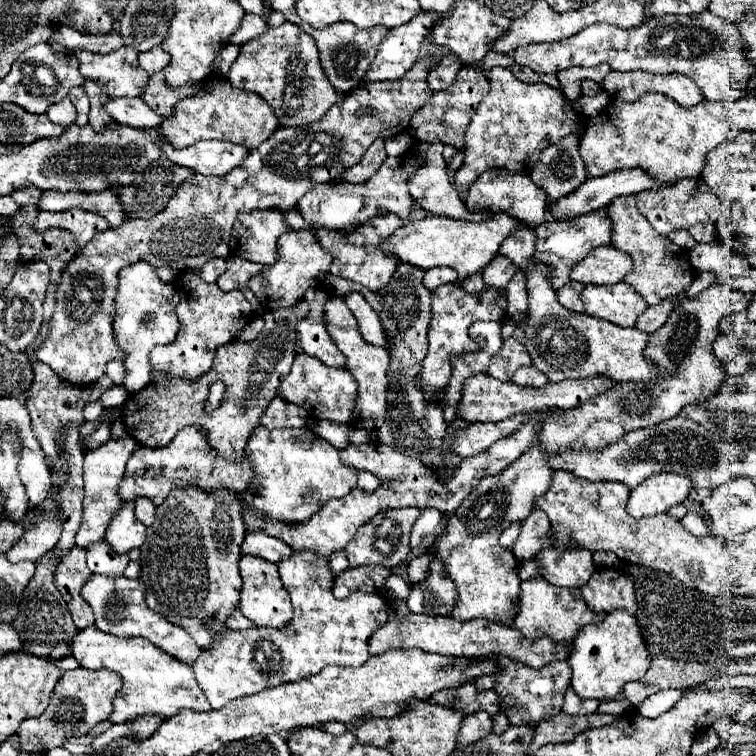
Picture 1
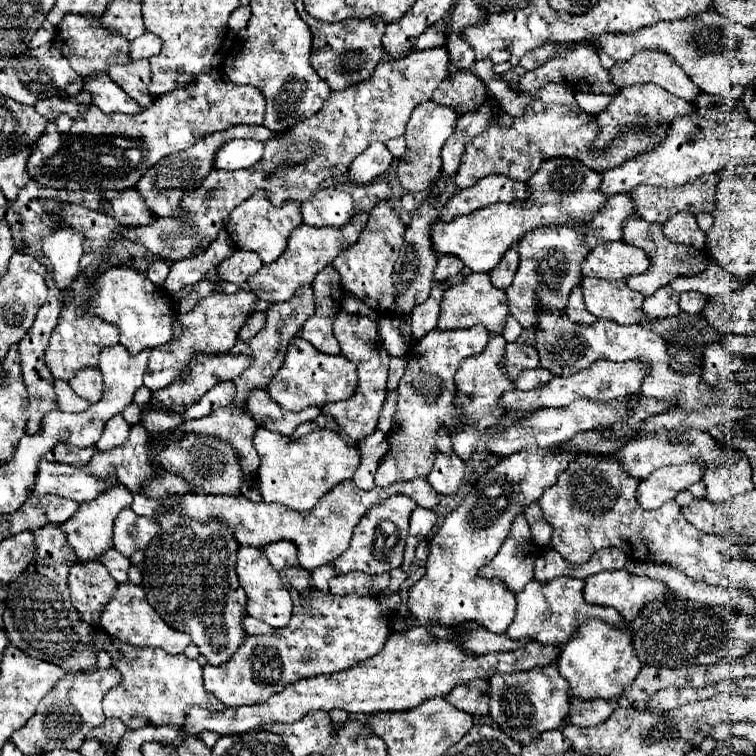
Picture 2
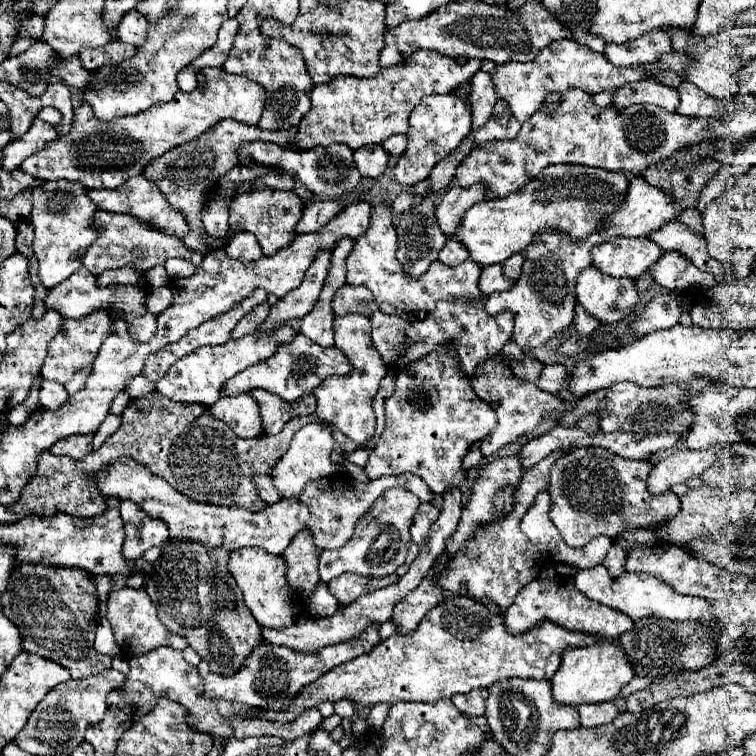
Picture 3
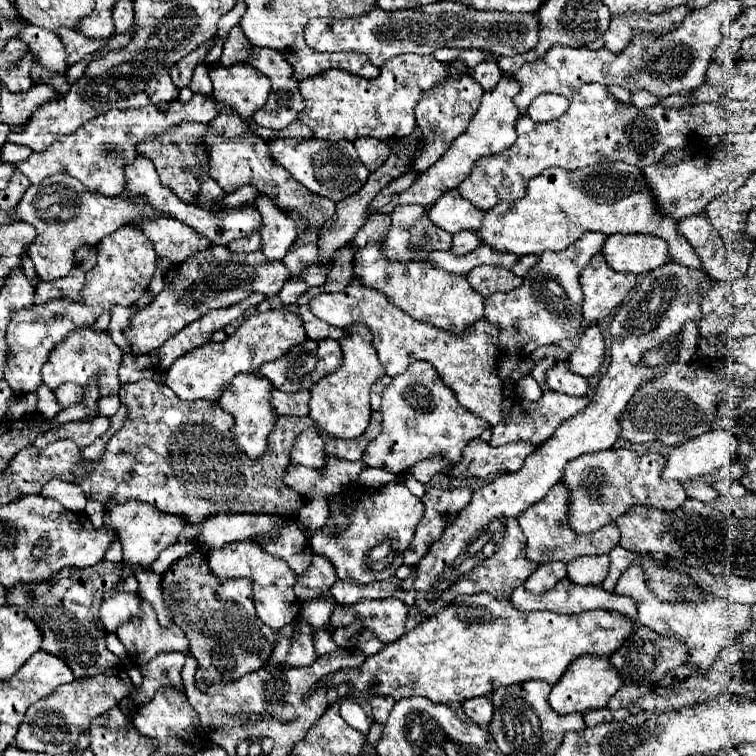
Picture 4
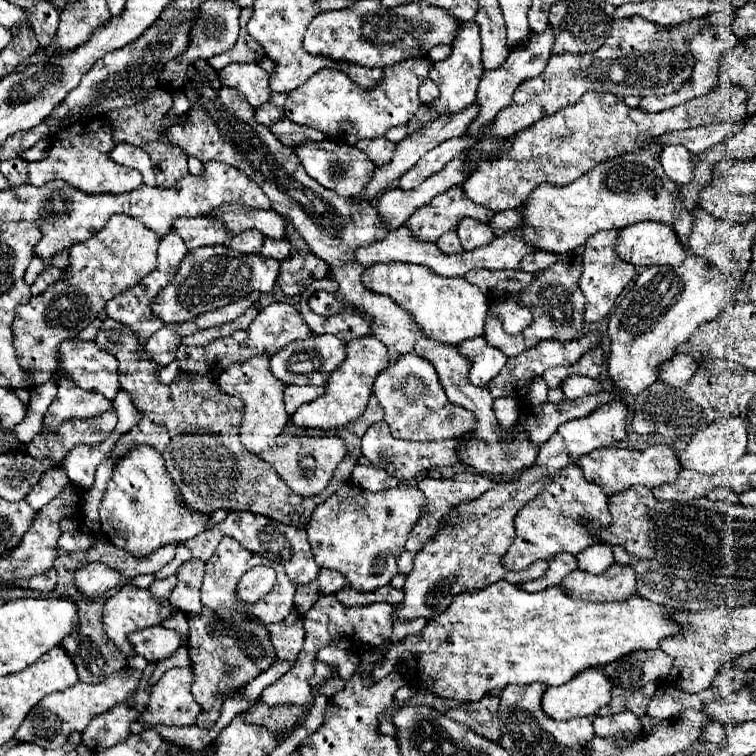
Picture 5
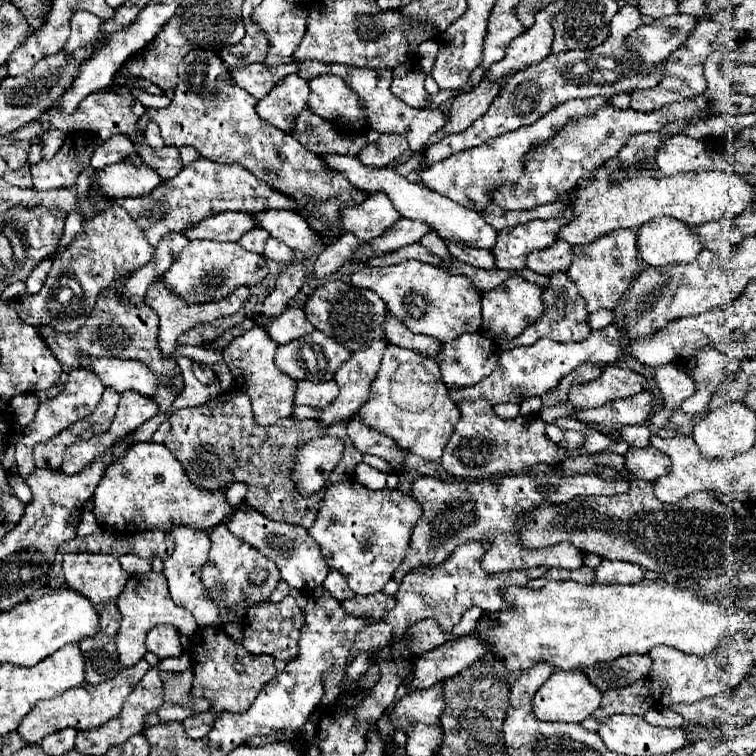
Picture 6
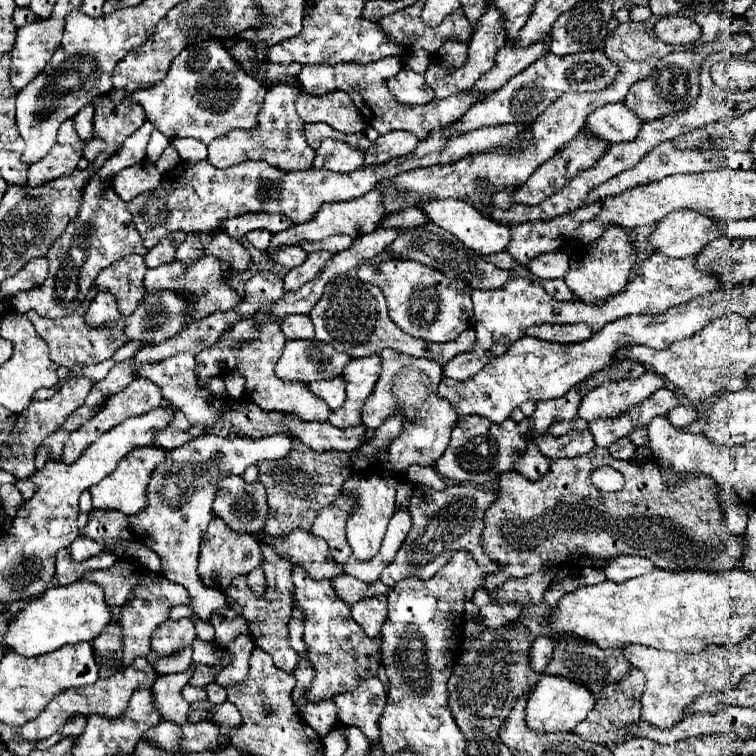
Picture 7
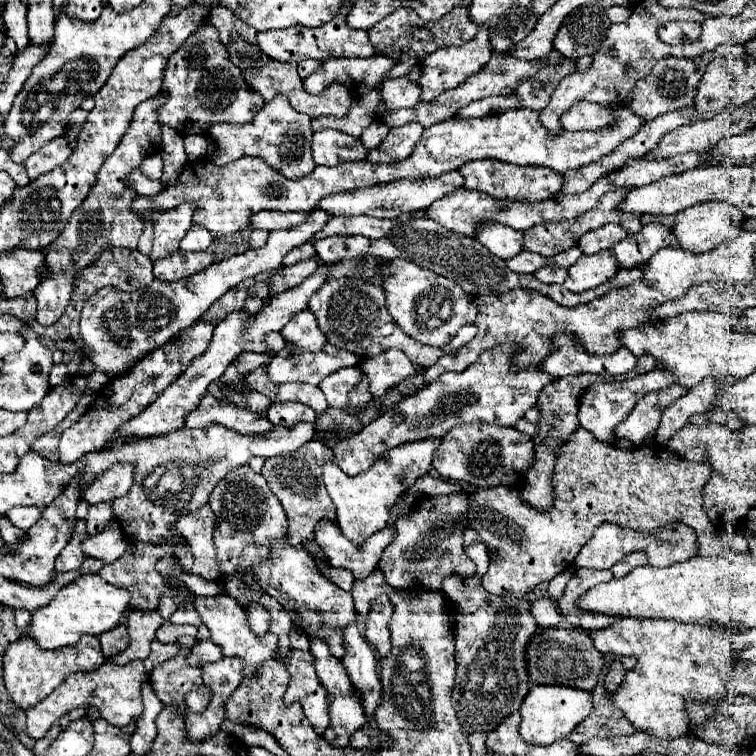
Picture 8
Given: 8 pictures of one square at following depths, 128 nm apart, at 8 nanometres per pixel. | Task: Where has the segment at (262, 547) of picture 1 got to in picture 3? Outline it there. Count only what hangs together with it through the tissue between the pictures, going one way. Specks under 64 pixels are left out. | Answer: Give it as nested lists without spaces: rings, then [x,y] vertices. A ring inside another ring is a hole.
[[[302,530],[290,546],[280,554],[286,560],[286,580],[294,592],[310,596],[320,582],[318,576],[318,556],[312,536],[308,530]]]

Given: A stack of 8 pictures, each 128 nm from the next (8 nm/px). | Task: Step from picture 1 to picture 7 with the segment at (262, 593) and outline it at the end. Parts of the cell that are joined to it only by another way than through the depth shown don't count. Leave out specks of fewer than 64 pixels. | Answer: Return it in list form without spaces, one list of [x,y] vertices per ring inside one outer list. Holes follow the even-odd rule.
[[[214,518],[208,524],[208,532],[202,536],[202,546],[200,546],[200,562],[198,562],[198,574],[208,584],[210,588],[216,590],[226,590],[236,576],[250,574],[252,570],[260,568],[262,564],[262,552],[254,536],[250,534],[238,534],[232,532],[220,518]]]

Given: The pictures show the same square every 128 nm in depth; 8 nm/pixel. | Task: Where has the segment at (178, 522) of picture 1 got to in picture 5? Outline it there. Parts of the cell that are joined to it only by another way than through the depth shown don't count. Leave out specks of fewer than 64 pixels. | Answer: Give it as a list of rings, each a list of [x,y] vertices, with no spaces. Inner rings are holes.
[[[256,566],[250,572],[246,572],[238,582],[236,598],[246,604],[254,604],[272,590],[274,582],[276,582],[276,572],[272,566]],[[202,608],[200,614],[188,616],[188,652],[194,672],[192,694],[200,704],[202,712],[196,720],[200,728],[212,728],[220,716],[222,702],[216,698],[218,692],[234,690],[250,680],[254,680],[260,672],[270,668],[276,660],[276,652],[270,642],[270,632],[254,620],[250,612],[224,608],[220,612],[212,612],[210,608]]]

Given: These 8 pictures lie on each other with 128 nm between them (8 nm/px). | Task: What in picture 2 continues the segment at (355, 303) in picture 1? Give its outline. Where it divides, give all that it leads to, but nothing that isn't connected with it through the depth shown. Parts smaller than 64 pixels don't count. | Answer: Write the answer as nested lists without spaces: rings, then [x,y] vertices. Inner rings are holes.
[[[380,316],[380,320],[376,324],[378,324],[380,342],[390,352],[390,356],[404,358],[408,354],[408,344],[400,334],[400,328],[398,328],[400,320],[394,318],[394,316],[390,316],[390,318],[388,316]]]

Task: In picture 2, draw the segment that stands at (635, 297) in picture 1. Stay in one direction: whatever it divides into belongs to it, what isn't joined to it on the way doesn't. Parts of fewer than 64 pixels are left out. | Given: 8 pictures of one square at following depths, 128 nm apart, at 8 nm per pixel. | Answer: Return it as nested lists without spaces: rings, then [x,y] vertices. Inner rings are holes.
[[[582,278],[586,310],[596,318],[606,318],[618,324],[638,324],[642,318],[642,300],[640,292],[628,288],[624,280],[600,280],[600,278]]]

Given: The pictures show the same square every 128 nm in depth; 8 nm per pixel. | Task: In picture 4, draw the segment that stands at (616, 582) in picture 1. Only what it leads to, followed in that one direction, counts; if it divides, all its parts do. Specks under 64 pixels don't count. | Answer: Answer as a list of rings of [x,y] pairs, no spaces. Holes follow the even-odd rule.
[[[582,556],[568,564],[568,578],[580,586],[602,584],[609,573],[609,556]],[[630,566],[618,580],[614,594],[624,594],[630,596],[636,602],[638,608],[638,622],[656,630],[662,636],[678,636],[684,640],[690,648],[690,658],[688,664],[698,664],[700,668],[696,674],[706,672],[716,656],[730,646],[734,638],[738,638],[748,626],[752,624],[750,618],[750,606],[734,604],[724,598],[710,598],[710,600],[700,600],[700,602],[684,602],[684,600],[658,600],[654,592],[648,588],[644,570],[640,566]]]

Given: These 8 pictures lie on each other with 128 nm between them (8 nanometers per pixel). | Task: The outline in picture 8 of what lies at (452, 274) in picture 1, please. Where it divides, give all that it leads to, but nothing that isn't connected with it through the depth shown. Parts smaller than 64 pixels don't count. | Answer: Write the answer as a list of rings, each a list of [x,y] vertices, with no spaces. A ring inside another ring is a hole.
[[[478,224],[474,238],[480,240],[494,256],[512,258],[522,252],[522,232],[504,224]]]

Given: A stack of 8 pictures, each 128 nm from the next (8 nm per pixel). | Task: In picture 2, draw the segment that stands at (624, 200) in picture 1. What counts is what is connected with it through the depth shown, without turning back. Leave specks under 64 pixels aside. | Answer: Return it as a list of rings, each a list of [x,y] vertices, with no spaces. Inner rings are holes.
[[[630,216],[624,222],[624,236],[622,236],[622,240],[628,242],[630,246],[636,246],[636,248],[642,248],[644,252],[648,252],[648,258],[650,258],[648,270],[626,280],[626,284],[632,290],[636,290],[636,292],[640,292],[644,296],[652,296],[658,288],[662,288],[664,284],[670,284],[676,276],[696,276],[696,274],[700,274],[708,266],[708,256],[704,254],[704,250],[698,250],[694,246],[690,248],[686,244],[674,244],[674,242],[670,242],[662,234],[662,226],[648,224],[646,220],[642,220],[638,216]]]

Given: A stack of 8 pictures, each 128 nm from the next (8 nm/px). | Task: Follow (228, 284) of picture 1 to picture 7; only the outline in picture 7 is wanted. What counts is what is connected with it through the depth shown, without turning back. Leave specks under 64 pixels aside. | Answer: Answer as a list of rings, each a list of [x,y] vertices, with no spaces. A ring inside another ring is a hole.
[[[254,230],[254,232],[248,232],[248,234],[246,234],[246,240],[248,240],[256,250],[262,250],[262,252],[268,248],[270,238],[272,238],[272,234],[270,234],[270,232],[264,232],[264,230]]]

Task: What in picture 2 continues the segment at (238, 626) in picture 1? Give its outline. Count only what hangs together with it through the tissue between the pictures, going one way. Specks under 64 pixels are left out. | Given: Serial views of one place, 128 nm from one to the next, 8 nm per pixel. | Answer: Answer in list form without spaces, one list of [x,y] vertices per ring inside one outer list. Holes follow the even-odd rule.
[[[244,616],[242,628],[244,628],[244,632],[248,632],[248,634],[274,634],[274,628],[272,628],[272,626],[268,626],[268,624],[252,618],[252,616]]]

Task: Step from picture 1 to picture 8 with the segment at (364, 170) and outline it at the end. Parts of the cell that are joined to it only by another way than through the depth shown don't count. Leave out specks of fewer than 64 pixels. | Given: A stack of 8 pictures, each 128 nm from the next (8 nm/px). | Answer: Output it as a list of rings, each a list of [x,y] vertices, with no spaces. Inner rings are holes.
[[[414,122],[404,124],[400,128],[392,128],[384,138],[384,142],[368,154],[368,160],[374,164],[390,164],[408,158],[412,154],[412,148],[420,140],[422,132],[424,128]]]

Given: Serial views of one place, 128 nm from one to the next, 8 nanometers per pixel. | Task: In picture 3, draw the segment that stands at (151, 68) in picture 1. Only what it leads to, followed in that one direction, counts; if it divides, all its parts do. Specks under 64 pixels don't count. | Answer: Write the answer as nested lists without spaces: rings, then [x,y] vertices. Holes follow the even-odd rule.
[[[130,10],[128,14],[124,14],[118,30],[120,30],[120,40],[124,44],[140,48],[148,34],[148,22],[144,20],[144,16],[140,16],[140,12]]]

